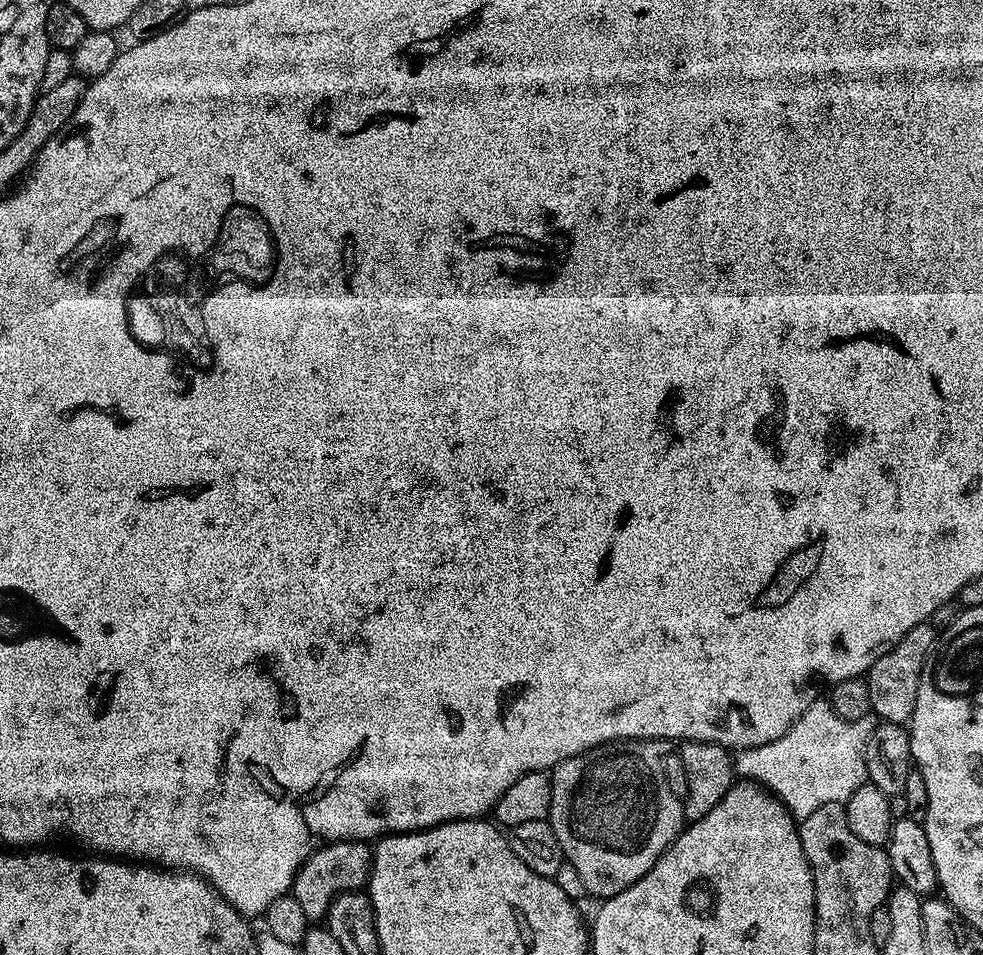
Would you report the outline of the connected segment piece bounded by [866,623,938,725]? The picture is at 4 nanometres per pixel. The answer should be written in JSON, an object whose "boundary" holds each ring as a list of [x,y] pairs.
{"boundary":[[[931,623],[919,624],[910,630],[874,666],[869,668],[866,679],[870,686],[870,706],[872,712],[885,724],[907,725],[914,714],[914,702],[918,698],[918,686],[922,670],[928,665],[938,639],[937,629]]]}

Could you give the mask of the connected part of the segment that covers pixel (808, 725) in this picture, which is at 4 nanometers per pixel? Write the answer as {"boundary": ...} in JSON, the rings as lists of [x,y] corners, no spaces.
{"boundary":[[[821,698],[798,717],[782,738],[766,742],[766,746],[737,751],[735,775],[773,792],[788,807],[793,820],[805,820],[818,806],[826,806],[826,802],[844,804],[854,790],[866,783],[866,742],[876,726],[877,721],[871,715],[861,720],[838,718],[831,703]]]}

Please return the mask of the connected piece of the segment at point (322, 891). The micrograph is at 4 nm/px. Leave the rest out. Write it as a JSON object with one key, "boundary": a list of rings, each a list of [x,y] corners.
{"boundary":[[[336,840],[316,849],[310,859],[296,871],[291,895],[302,906],[310,922],[320,922],[327,917],[330,902],[344,892],[361,891],[372,873],[372,848],[358,840]]]}

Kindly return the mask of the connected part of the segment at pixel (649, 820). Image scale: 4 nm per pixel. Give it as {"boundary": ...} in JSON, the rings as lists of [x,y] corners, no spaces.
{"boundary":[[[613,740],[610,744],[599,744],[597,748],[591,748],[580,756],[572,756],[569,760],[563,760],[557,764],[551,773],[552,778],[552,805],[550,806],[550,823],[554,834],[558,834],[558,842],[562,842],[562,850],[567,863],[572,864],[578,870],[582,882],[586,882],[588,896],[600,896],[607,898],[634,886],[638,878],[642,878],[658,862],[658,858],[669,848],[685,827],[684,806],[681,797],[676,796],[672,784],[668,781],[668,768],[664,765],[664,755],[668,752],[669,745],[662,740]]]}

